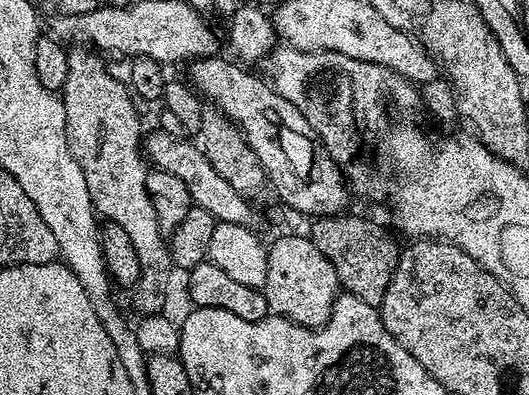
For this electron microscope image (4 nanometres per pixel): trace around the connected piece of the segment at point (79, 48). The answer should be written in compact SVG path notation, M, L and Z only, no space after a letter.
M85 43L70 44L68 50L67 83L61 88L59 96L65 108L65 134L67 143L71 147L71 155L83 171L83 179L87 179L87 191L93 200L94 210L105 221L119 223L119 227L127 231L131 244L135 246L135 255L139 255L141 274L131 293L133 305L138 309L136 312L141 315L160 314L162 312L161 269L157 266L157 261L166 260L167 239L159 227L159 219L155 215L155 207L147 191L150 170L143 156L141 117L133 106L134 98L131 96L130 86L121 82L112 68L108 69L105 66L106 58L100 52L94 51Z

